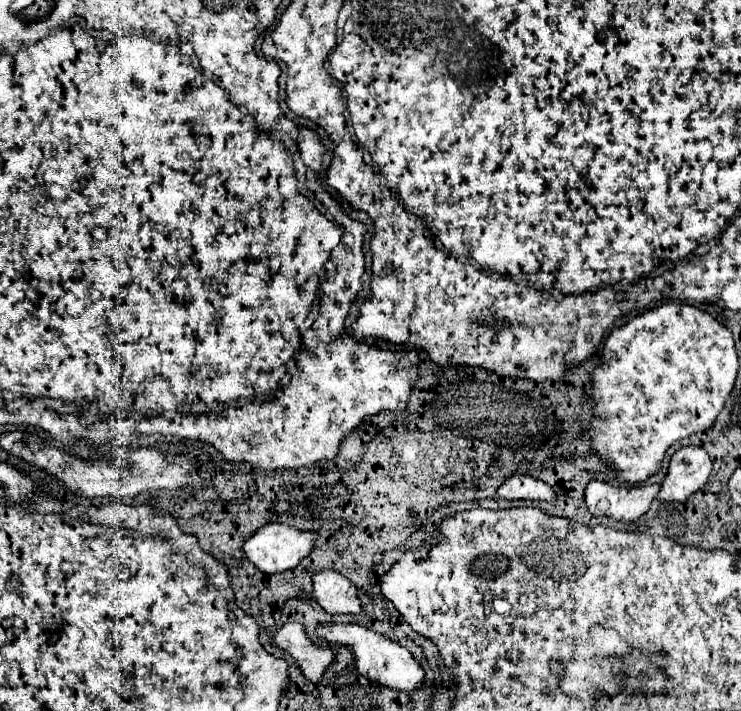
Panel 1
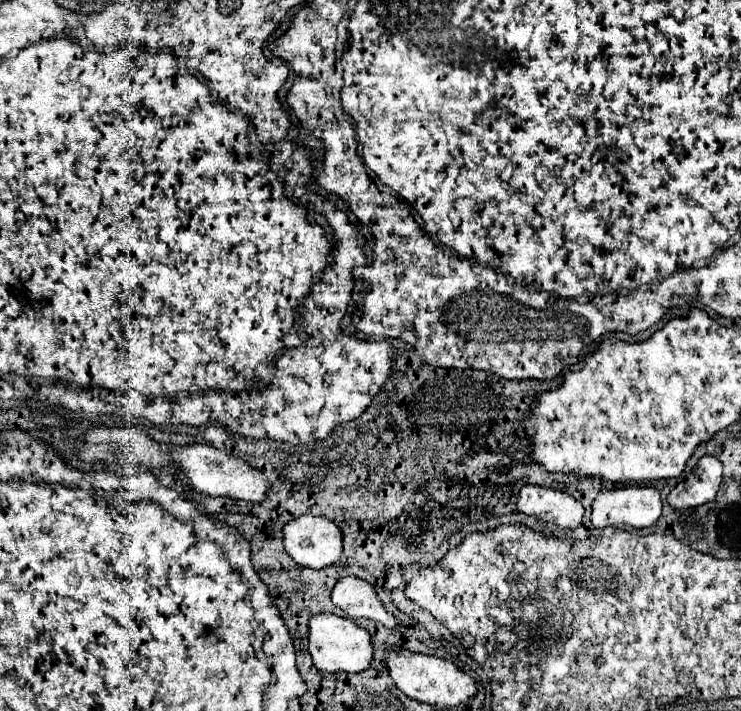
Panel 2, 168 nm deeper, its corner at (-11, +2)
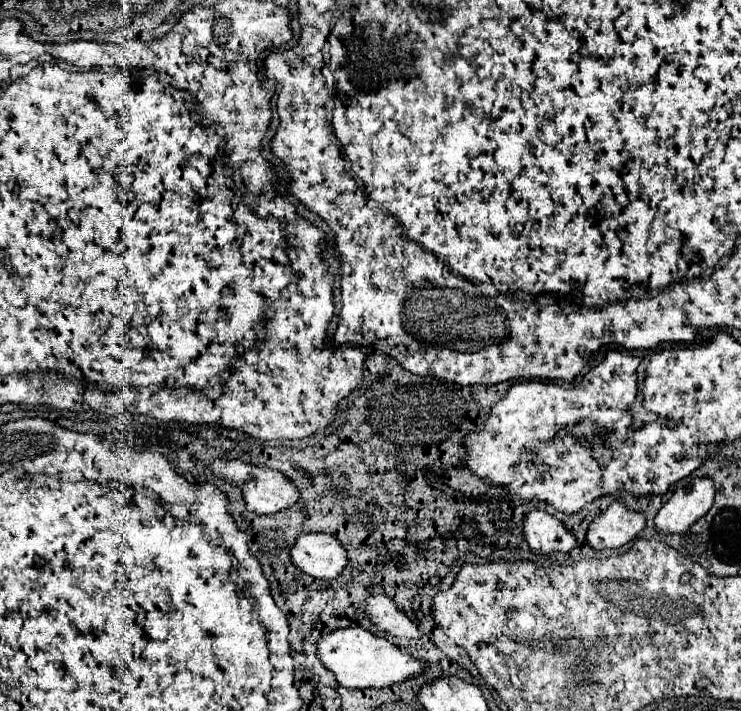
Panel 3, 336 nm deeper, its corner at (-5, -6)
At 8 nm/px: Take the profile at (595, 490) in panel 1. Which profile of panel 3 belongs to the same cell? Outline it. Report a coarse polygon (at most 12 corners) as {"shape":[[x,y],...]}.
{"shape":[[613,502],[587,532],[595,550],[621,548],[645,528],[645,516]]}

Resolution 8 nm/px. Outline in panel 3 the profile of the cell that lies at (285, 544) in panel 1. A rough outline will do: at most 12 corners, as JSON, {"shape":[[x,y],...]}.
{"shape":[[301,534],[291,550],[305,574],[331,580],[347,550],[331,534]]}

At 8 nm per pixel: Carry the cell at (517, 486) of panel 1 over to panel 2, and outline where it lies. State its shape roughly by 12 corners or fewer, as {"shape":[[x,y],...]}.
{"shape":[[537,484],[521,488],[517,510],[577,528],[583,506]]}

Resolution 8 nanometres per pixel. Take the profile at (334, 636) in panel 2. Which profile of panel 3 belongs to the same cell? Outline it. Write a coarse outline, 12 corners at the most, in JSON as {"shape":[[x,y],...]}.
{"shape":[[353,626],[321,636],[319,660],[345,688],[425,672],[391,640]]}

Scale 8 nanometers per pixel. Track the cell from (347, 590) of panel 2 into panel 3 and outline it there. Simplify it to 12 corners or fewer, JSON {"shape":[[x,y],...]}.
{"shape":[[369,596],[363,610],[389,636],[421,638],[421,630],[389,596]]}

